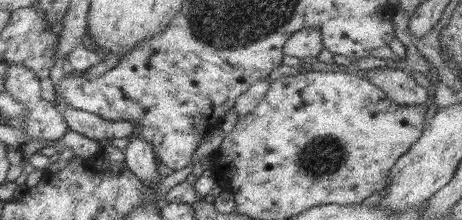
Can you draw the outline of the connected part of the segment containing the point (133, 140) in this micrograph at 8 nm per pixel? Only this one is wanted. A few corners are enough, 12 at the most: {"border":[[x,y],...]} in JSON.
{"border":[[130,136],[125,166],[143,183],[160,175],[152,145]]}

